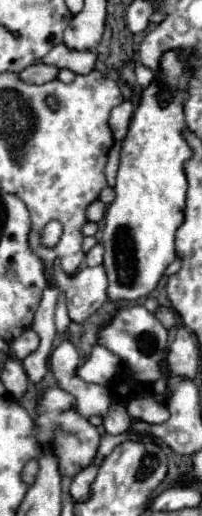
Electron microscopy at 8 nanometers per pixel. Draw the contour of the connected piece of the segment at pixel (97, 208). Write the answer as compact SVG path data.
M93 201L93 203L87 207L85 215L87 215L87 221L99 221L99 219L103 219L103 215L105 215L105 205L103 205L101 201Z

